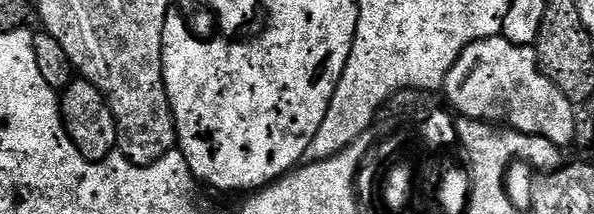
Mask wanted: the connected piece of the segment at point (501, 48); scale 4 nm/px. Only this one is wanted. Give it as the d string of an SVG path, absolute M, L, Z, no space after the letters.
M503 34L470 45L450 70L443 91L461 117L495 122L528 136L550 138L561 146L576 136L573 101L538 67L535 47L510 42Z

